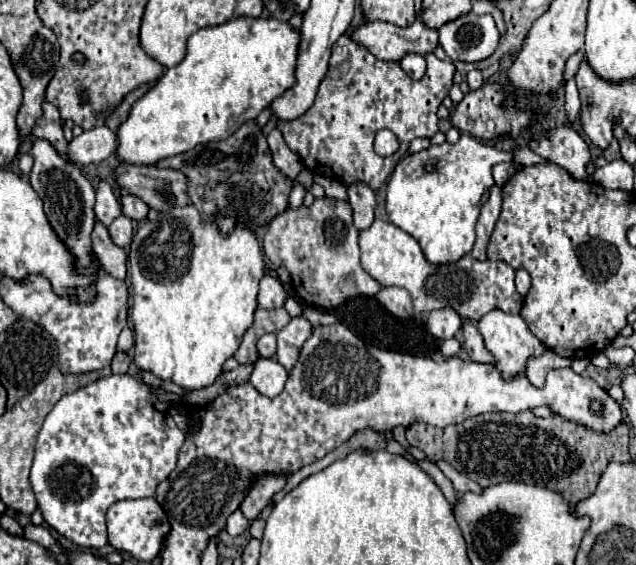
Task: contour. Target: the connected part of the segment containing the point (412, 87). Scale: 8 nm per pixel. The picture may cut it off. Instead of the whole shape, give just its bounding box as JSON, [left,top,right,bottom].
[277,34,453,192]

